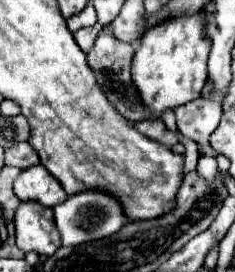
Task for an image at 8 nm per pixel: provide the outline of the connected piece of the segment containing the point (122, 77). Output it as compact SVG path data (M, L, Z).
M110 24L104 26L96 38L94 48L88 52L88 66L96 76L98 86L102 88L102 92L106 94L106 98L110 100L110 104L114 104L114 108L128 120L128 122L138 122L138 120L146 120L152 116L152 112L146 108L146 104L142 104L142 98L138 96L138 90L134 88L132 82L132 74L130 74L130 62L134 56L134 46L126 44L126 42L118 42L114 40L114 34L110 32Z

